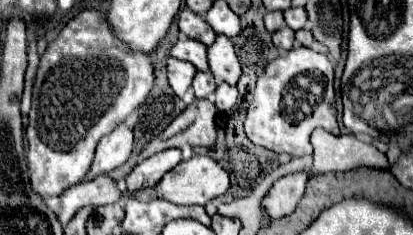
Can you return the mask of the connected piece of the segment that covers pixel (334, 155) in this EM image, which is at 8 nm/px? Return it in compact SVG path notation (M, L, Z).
M324 129L312 131L314 165L310 173L352 171L356 167L388 169L390 163L374 145L358 141L354 135L332 135Z

